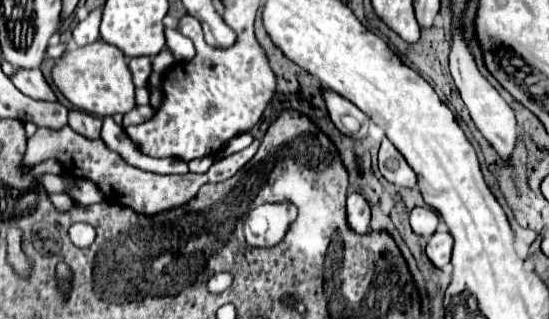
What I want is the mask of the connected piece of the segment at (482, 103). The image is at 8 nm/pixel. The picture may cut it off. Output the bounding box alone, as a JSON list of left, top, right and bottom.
[450,21,518,165]

